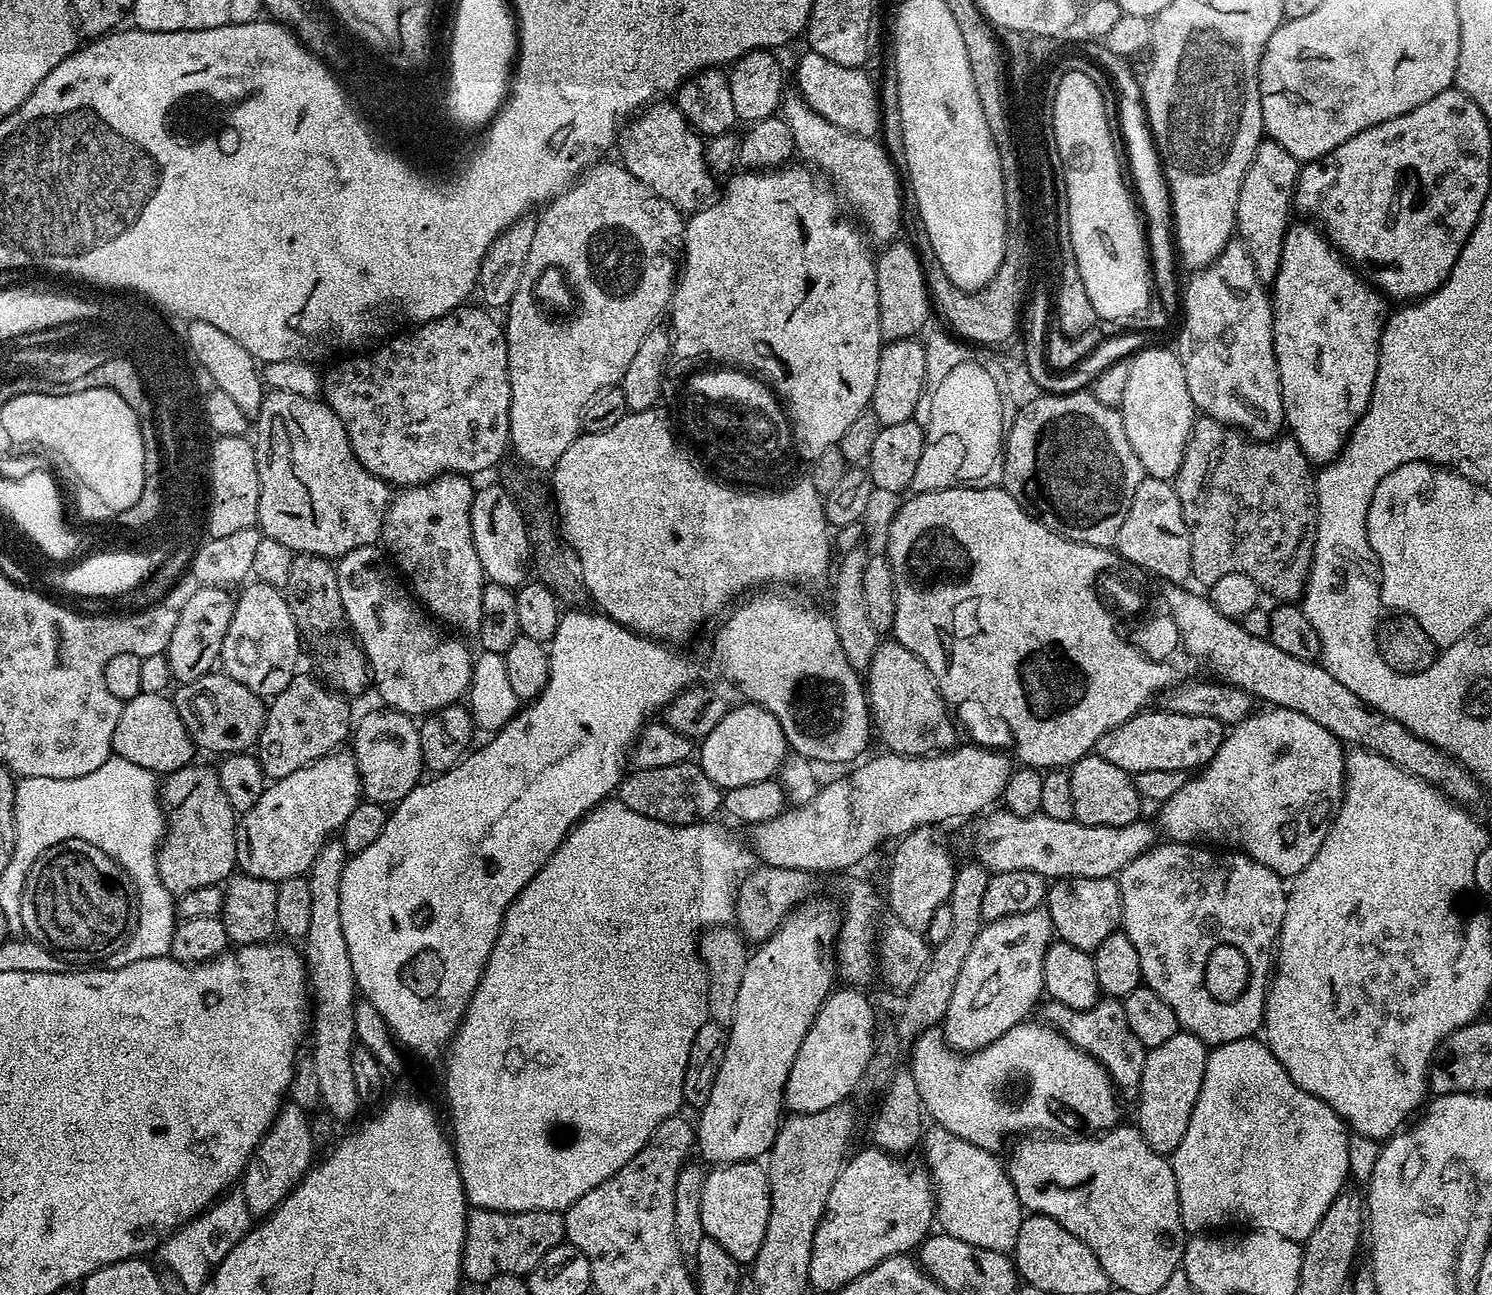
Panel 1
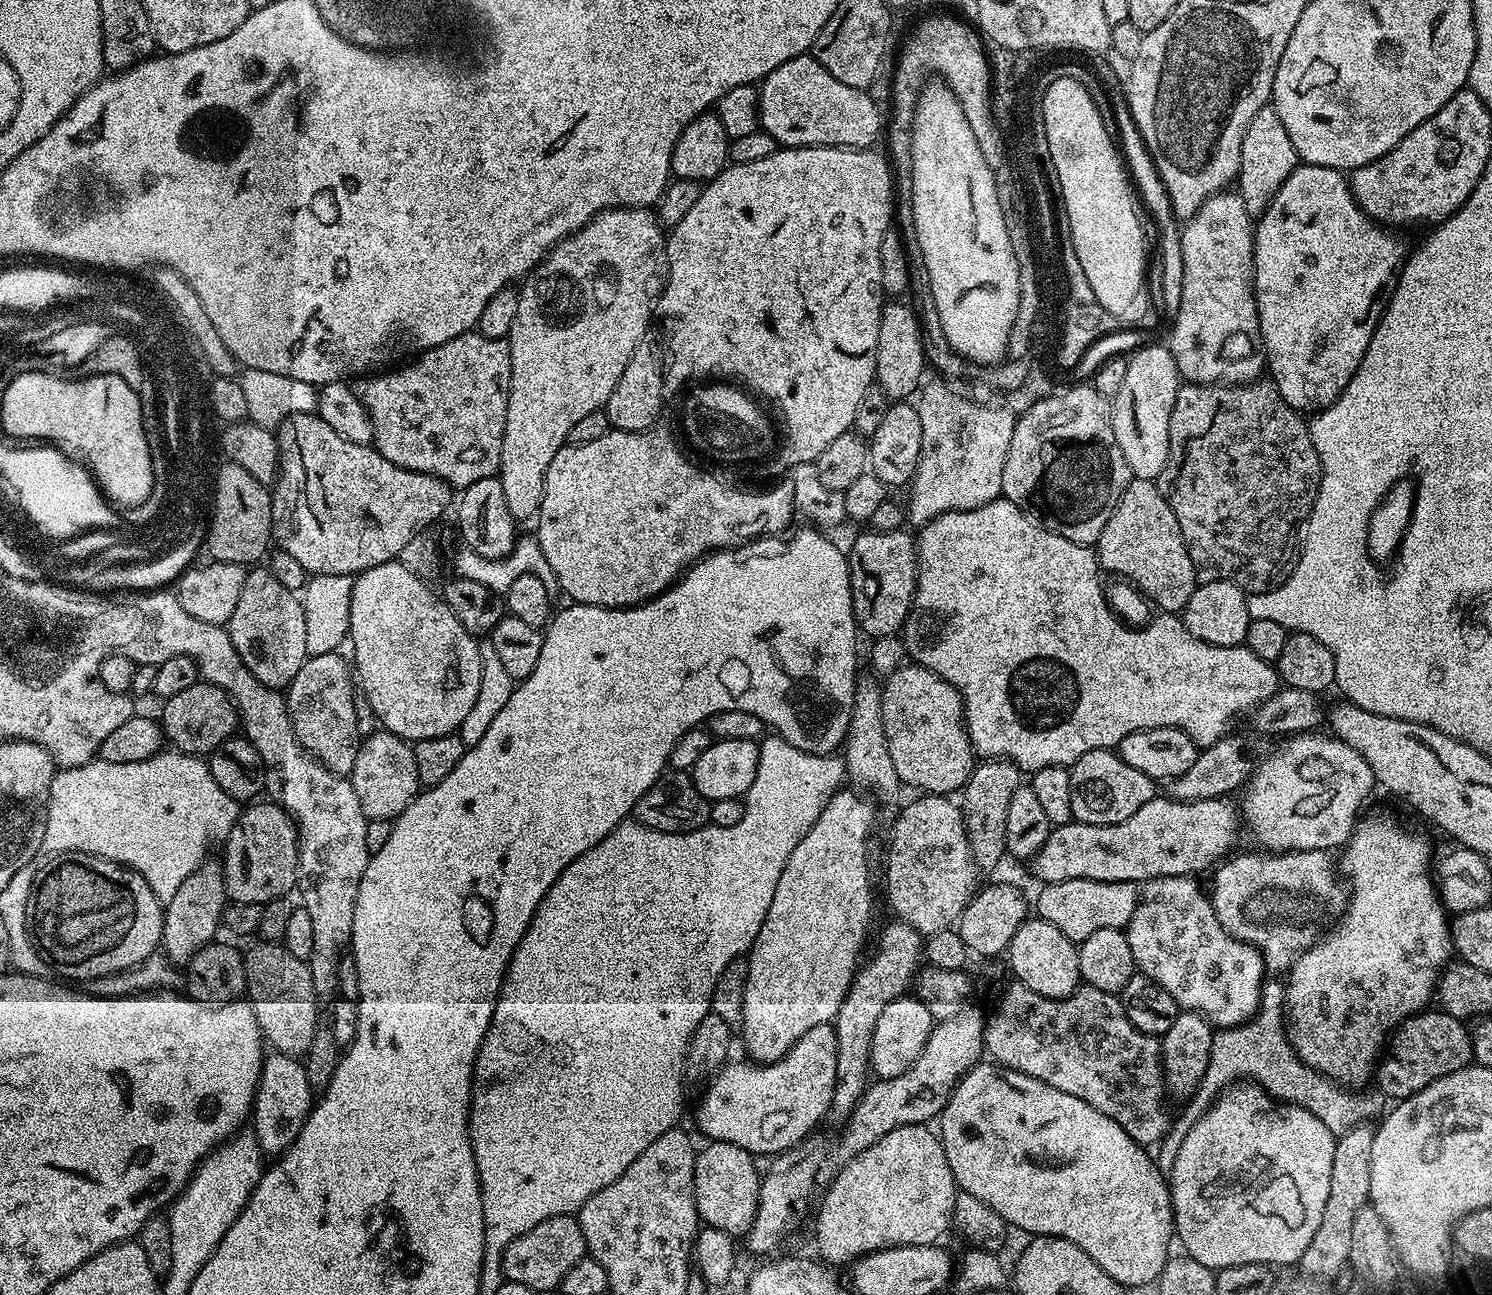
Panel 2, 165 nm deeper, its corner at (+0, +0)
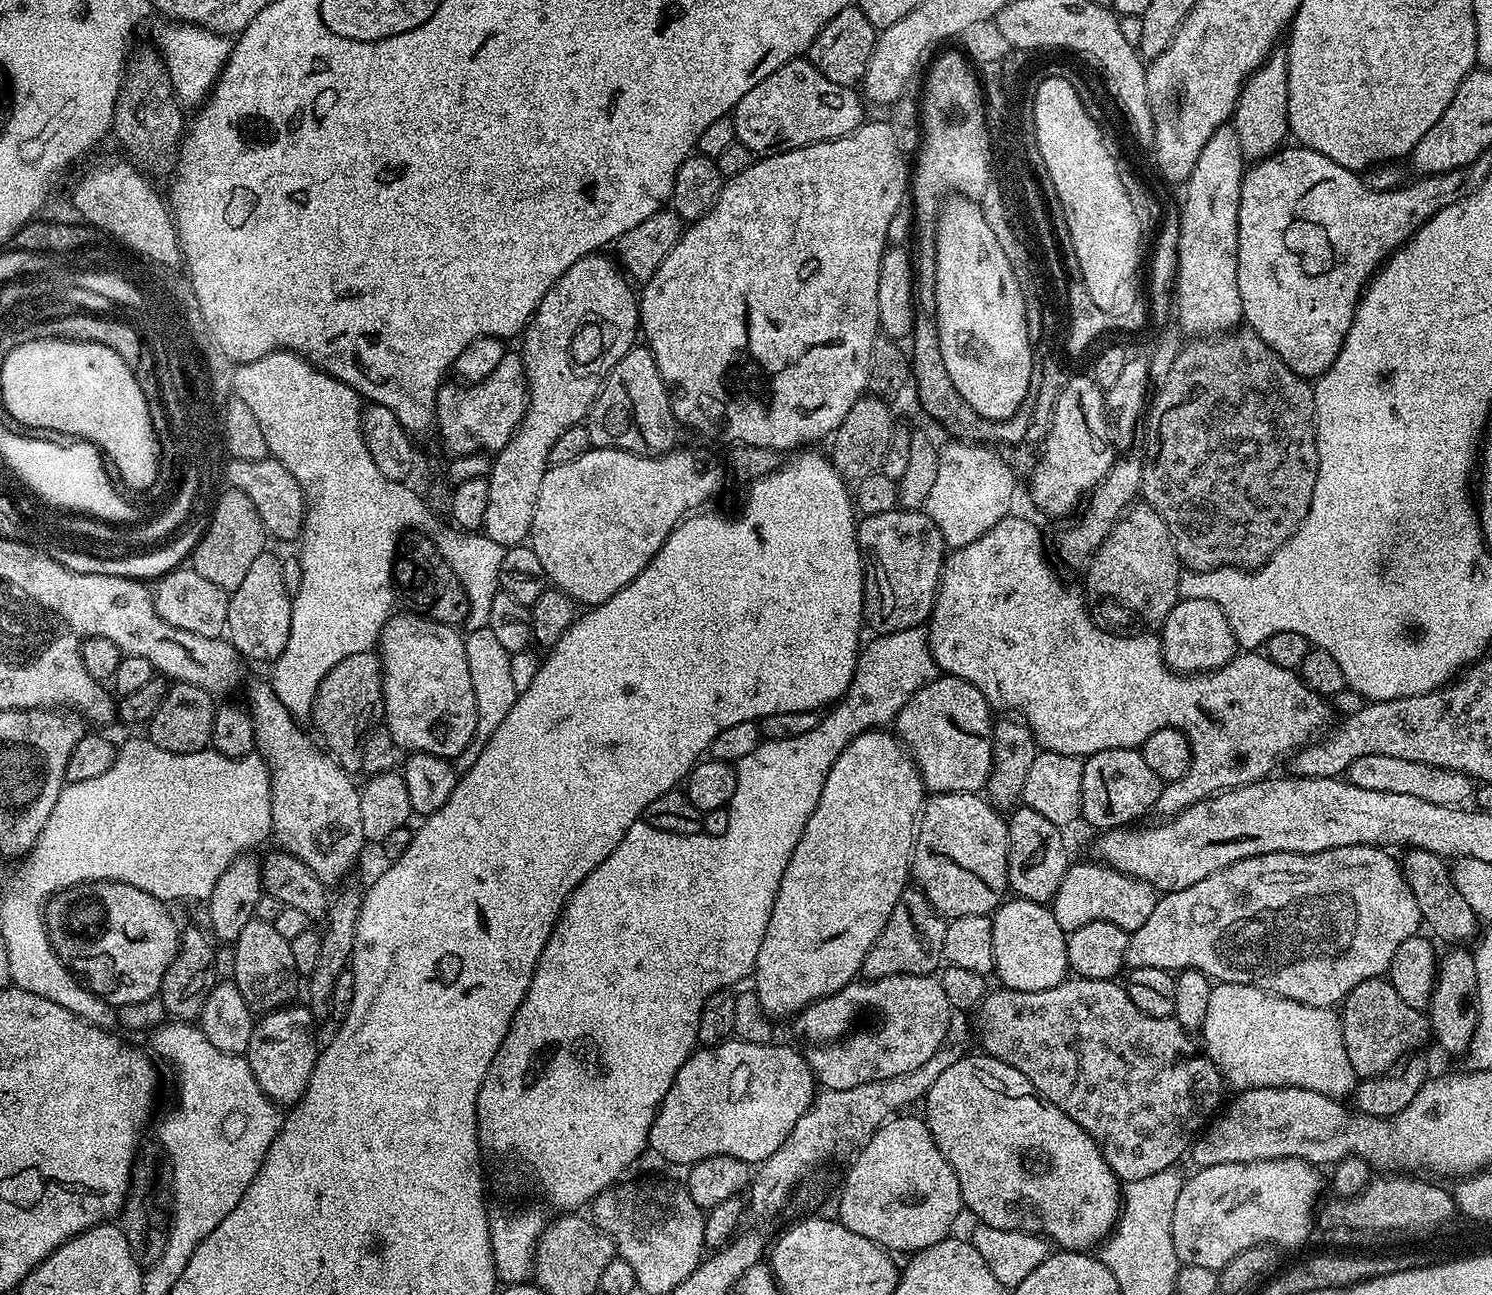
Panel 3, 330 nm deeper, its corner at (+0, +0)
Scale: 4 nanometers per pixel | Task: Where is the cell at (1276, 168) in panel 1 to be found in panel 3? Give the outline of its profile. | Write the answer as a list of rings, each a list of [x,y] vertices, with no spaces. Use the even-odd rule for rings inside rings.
[[[1273,51],[1260,68],[1248,77],[1236,103],[1234,127],[1238,134],[1238,142],[1242,142],[1244,159],[1248,162],[1273,156],[1287,141],[1284,139],[1289,139],[1287,51]]]

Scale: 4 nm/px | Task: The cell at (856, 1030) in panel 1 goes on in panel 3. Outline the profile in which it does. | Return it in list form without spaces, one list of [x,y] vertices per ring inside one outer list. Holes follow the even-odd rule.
[[[735,1038],[724,1040],[721,1044],[700,1046],[693,1051],[692,1055],[688,1057],[688,1061],[678,1070],[666,1098],[660,1103],[660,1110],[656,1113],[654,1122],[650,1126],[648,1148],[651,1151],[656,1151],[662,1159],[669,1160],[672,1164],[684,1164],[683,1166],[697,1164],[702,1158],[710,1158],[711,1156],[729,1156],[730,1158],[738,1158],[749,1166],[756,1166],[761,1161],[770,1158],[770,1154],[774,1154],[774,1150],[778,1150],[778,1146],[782,1146],[782,1142],[786,1142],[790,1130],[794,1130],[798,1118],[802,1118],[802,1114],[806,1114],[806,1110],[817,1095],[818,1081],[812,1075],[812,1067],[804,1061],[804,1057],[800,1055],[795,1047],[789,1046],[787,1048],[786,1045],[779,1044],[779,1042],[755,1044],[754,1042],[746,1042]]]

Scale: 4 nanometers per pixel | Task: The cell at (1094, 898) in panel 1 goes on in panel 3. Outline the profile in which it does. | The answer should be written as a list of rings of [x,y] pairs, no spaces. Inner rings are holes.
[[[1069,863],[1066,874],[1050,901],[1050,907],[1058,926],[1064,933],[1078,930],[1078,926],[1086,926],[1086,922],[1110,922],[1129,934],[1136,932],[1146,918],[1154,911],[1158,893],[1151,884],[1139,880],[1137,876],[1126,874],[1109,868],[1107,864]]]

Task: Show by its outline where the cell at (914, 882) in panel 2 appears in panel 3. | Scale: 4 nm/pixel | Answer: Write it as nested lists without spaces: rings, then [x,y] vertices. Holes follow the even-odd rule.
[[[938,792],[925,799],[912,845],[910,876],[945,918],[987,916],[1009,895],[1008,821],[983,795]]]

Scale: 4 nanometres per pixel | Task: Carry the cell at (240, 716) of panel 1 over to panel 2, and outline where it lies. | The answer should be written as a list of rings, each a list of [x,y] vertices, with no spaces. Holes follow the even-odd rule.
[[[198,682],[163,701],[158,723],[167,743],[177,752],[207,754],[234,735],[238,728],[236,706],[218,686]]]

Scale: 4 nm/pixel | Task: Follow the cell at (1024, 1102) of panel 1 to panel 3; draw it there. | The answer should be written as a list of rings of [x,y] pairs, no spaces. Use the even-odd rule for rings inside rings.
[[[901,974],[860,983],[847,984],[842,990],[807,1004],[791,1021],[795,1047],[825,1089],[846,1090],[859,1084],[898,1078],[898,1074],[910,1074],[910,1070],[918,1070],[949,1039],[948,1027],[954,1010],[946,1002],[946,993],[935,975]]]

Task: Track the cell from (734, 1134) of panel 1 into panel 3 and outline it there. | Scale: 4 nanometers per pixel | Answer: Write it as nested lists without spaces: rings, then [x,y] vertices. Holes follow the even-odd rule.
[[[873,730],[863,732],[854,737],[850,746],[838,754],[834,766],[830,766],[830,774],[826,774],[826,786],[822,786],[822,794],[818,798],[818,806],[814,814],[810,814],[810,822],[806,822],[806,830],[802,830],[802,838],[798,838],[798,846],[794,846],[794,854],[790,854],[790,862],[786,862],[786,874],[782,874],[782,882],[778,886],[778,894],[774,898],[774,906],[770,914],[770,922],[766,926],[766,938],[762,938],[762,950],[758,950],[756,970],[754,973],[754,991],[758,1002],[762,1002],[762,1010],[769,1017],[795,1017],[807,1004],[826,998],[847,984],[853,983],[861,975],[864,959],[872,943],[880,937],[894,906],[900,901],[904,889],[910,884],[910,865],[912,863],[912,845],[914,833],[918,827],[918,817],[926,799],[924,780],[915,760],[906,751],[905,745],[891,731]]]

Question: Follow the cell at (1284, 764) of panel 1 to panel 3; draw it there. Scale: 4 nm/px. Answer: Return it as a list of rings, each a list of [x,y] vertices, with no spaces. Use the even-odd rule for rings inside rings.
[[[1366,754],[1358,758],[1358,762],[1349,766],[1346,776],[1351,784],[1362,786],[1366,790],[1386,790],[1390,794],[1414,794],[1414,798],[1426,798],[1426,802],[1434,802],[1442,806],[1460,806],[1471,801],[1474,796],[1474,781],[1470,776],[1463,776],[1460,772],[1449,772],[1446,768],[1435,768],[1423,762],[1390,758],[1386,754]]]

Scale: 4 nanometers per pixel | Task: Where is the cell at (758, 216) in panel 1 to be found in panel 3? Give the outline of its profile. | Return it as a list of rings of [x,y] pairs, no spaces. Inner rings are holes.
[[[876,120],[865,122],[859,128],[855,128],[850,134],[846,134],[837,140],[823,140],[817,144],[807,144],[805,148],[798,150],[790,150],[783,152],[777,156],[766,156],[757,159],[746,170],[742,170],[742,174],[731,177],[721,187],[720,196],[716,199],[715,204],[709,212],[701,216],[699,220],[695,221],[691,226],[683,229],[682,235],[678,243],[676,243],[670,250],[670,254],[666,254],[666,258],[662,262],[662,266],[658,266],[658,270],[654,270],[654,274],[650,279],[643,281],[641,291],[638,296],[638,303],[640,306],[640,326],[639,331],[646,339],[647,347],[651,348],[656,365],[660,371],[660,377],[663,378],[665,384],[668,386],[675,386],[676,388],[676,409],[673,414],[676,415],[677,425],[682,426],[685,420],[688,420],[684,425],[685,429],[690,430],[694,424],[700,424],[700,428],[704,428],[704,432],[716,432],[715,441],[728,442],[730,437],[740,437],[741,444],[749,444],[750,446],[770,448],[776,454],[782,454],[787,448],[791,450],[800,450],[805,446],[812,446],[815,440],[827,441],[837,430],[838,426],[842,426],[842,418],[846,418],[846,414],[850,414],[850,406],[854,406],[854,402],[858,402],[861,396],[865,395],[868,387],[868,375],[870,374],[870,350],[874,350],[874,342],[880,332],[880,323],[878,322],[878,278],[879,266],[884,256],[884,251],[889,247],[887,240],[887,230],[889,229],[890,218],[893,217],[895,210],[898,209],[899,204],[906,199],[910,192],[910,164],[907,159],[902,156],[900,149],[901,137],[896,137],[896,132],[888,124],[883,124],[882,121]]]

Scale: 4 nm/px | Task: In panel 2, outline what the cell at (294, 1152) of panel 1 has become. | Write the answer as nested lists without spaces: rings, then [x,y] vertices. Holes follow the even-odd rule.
[[[279,1051],[265,1055],[250,1117],[251,1123],[255,1123],[253,1131],[261,1153],[268,1158],[279,1158],[292,1145],[294,1138],[298,1138],[313,1107],[314,1090],[306,1078],[303,1063],[297,1057]]]

